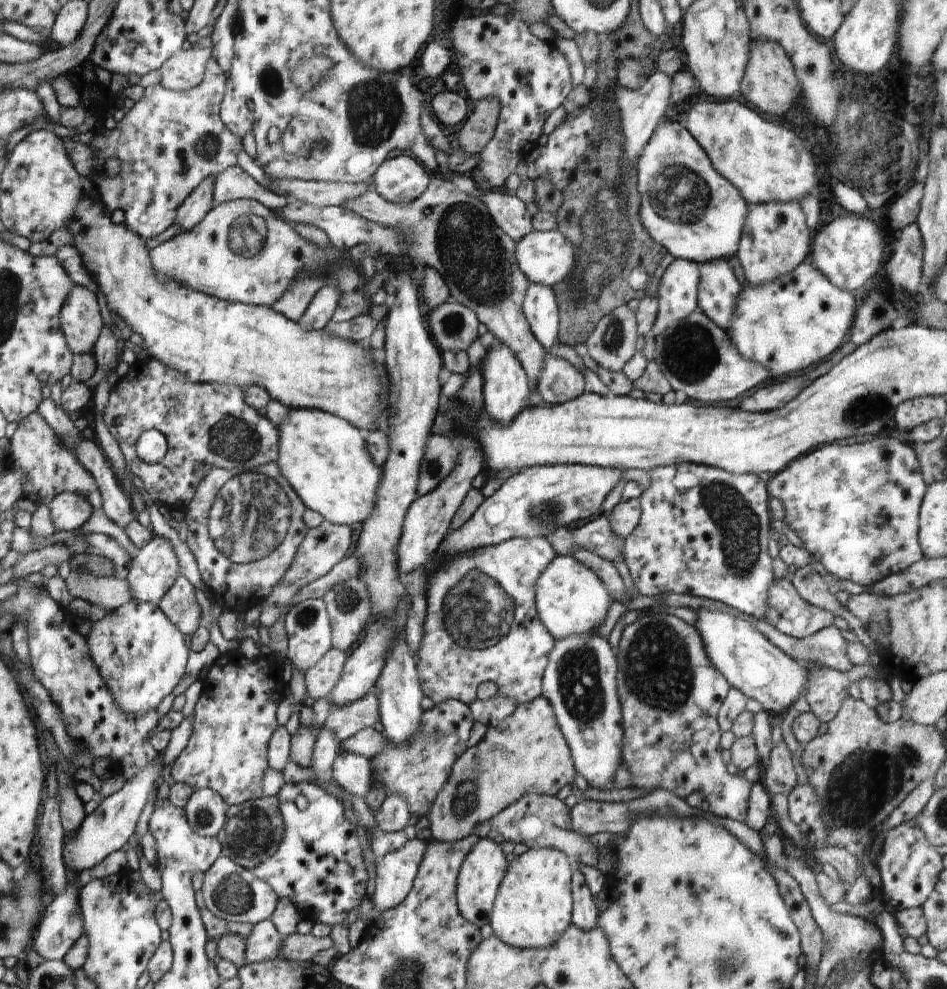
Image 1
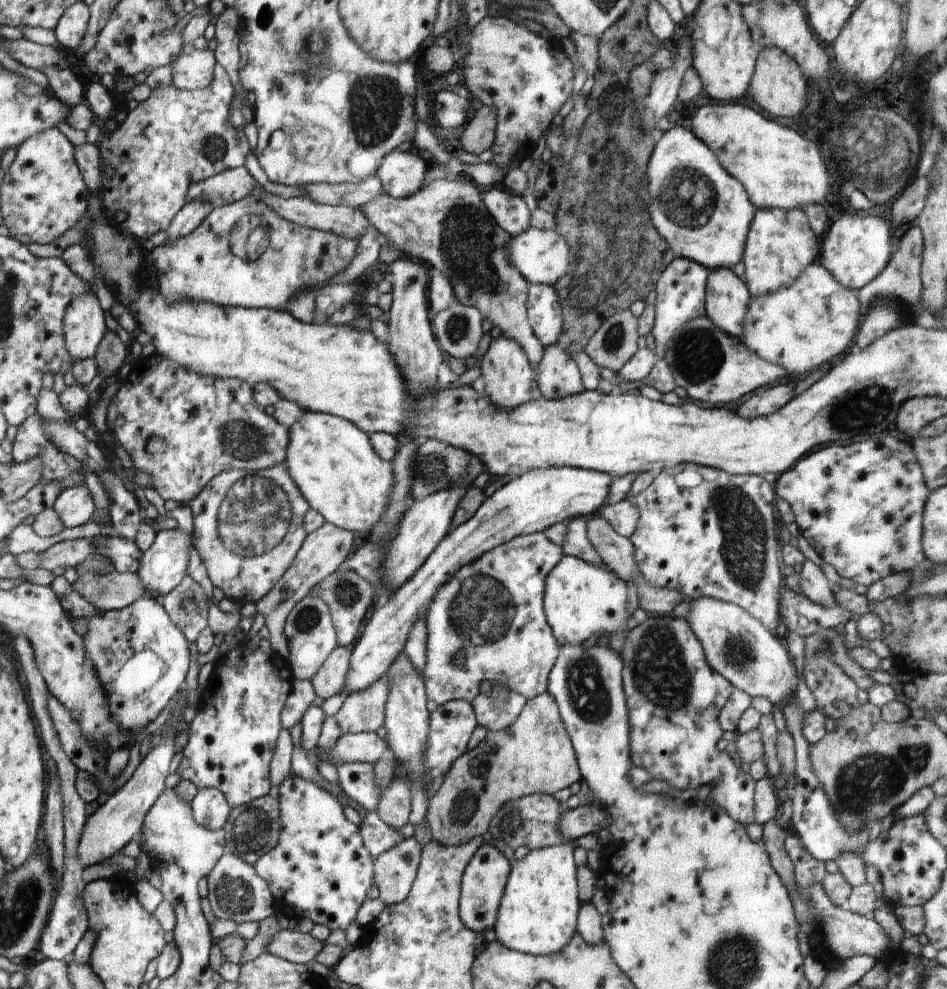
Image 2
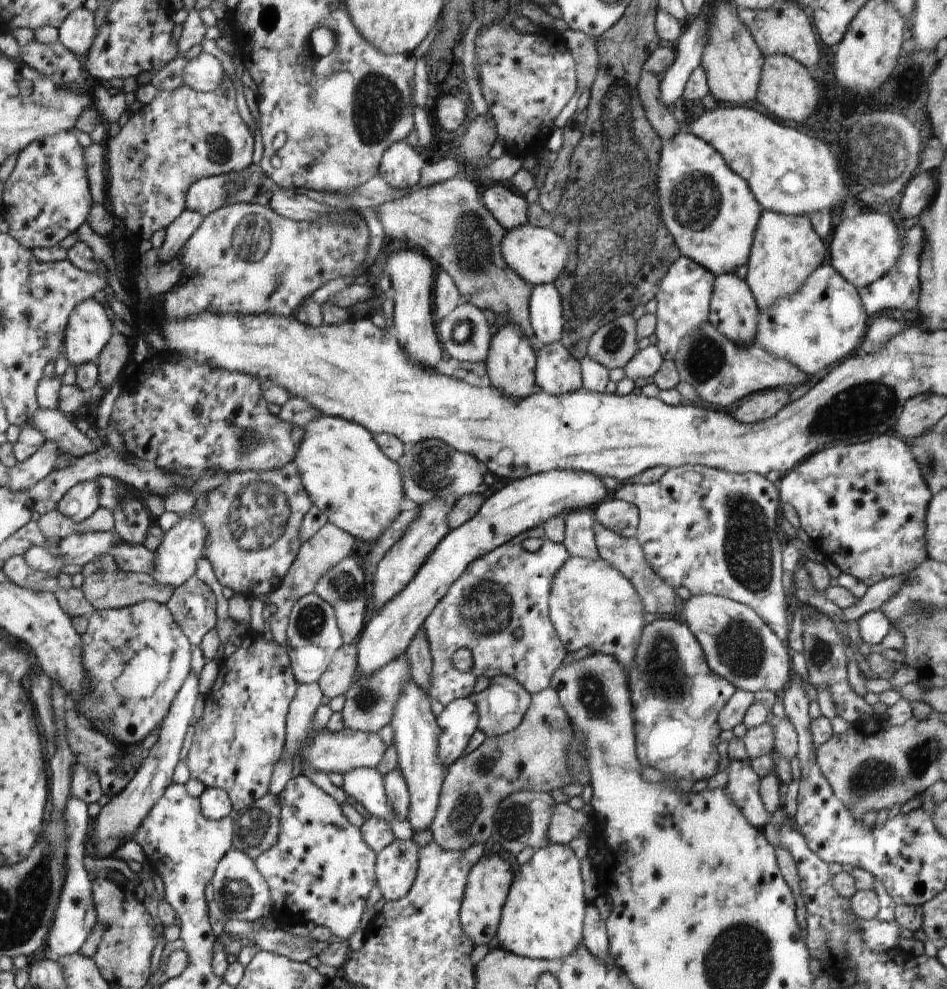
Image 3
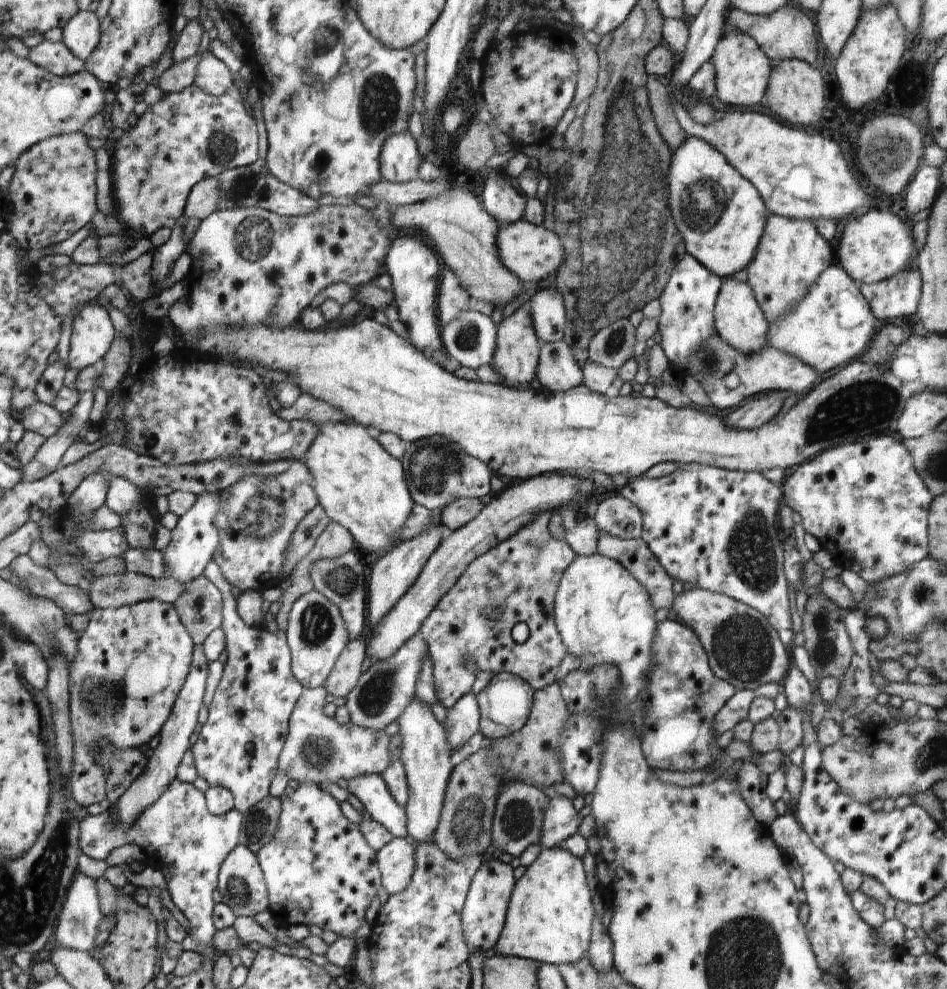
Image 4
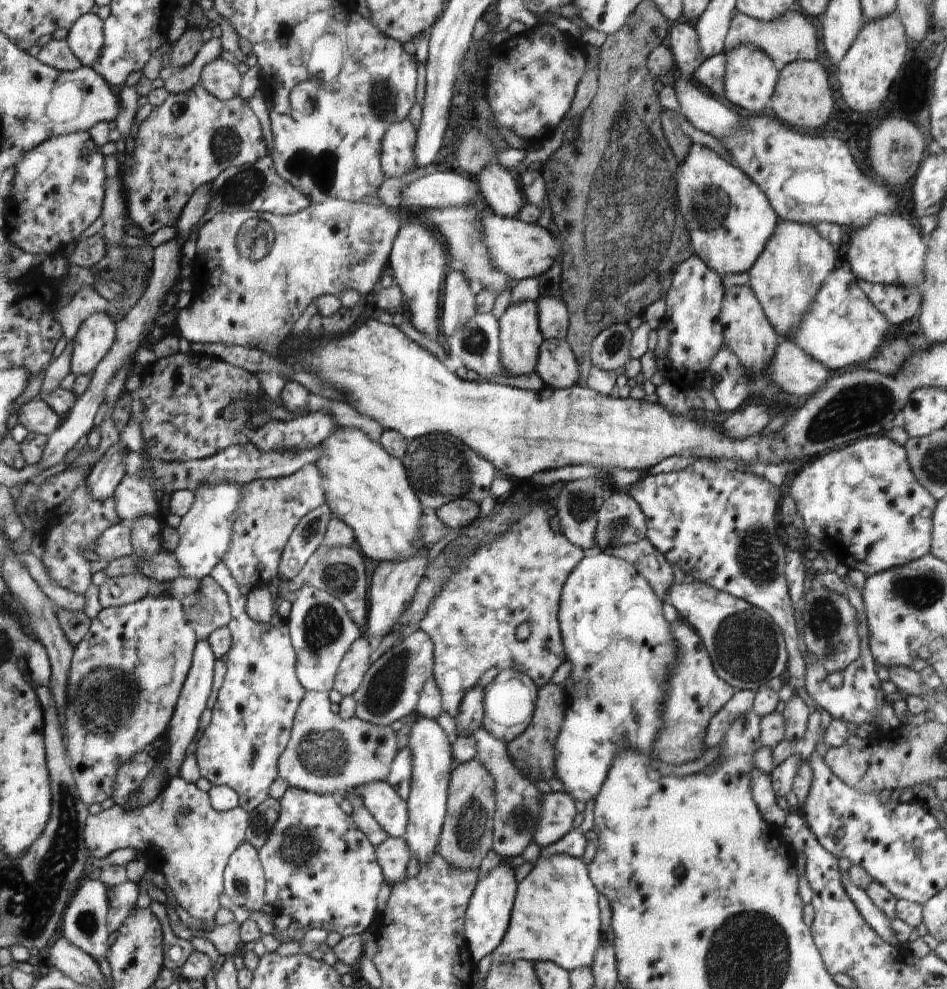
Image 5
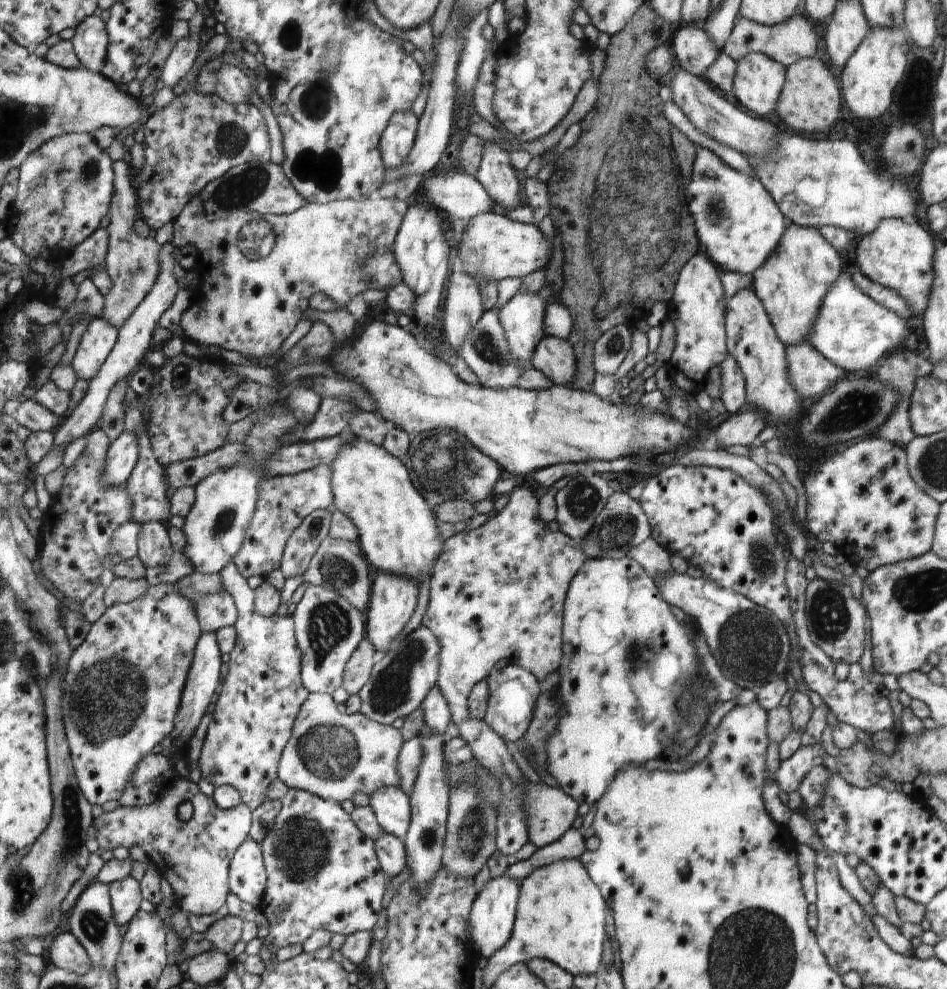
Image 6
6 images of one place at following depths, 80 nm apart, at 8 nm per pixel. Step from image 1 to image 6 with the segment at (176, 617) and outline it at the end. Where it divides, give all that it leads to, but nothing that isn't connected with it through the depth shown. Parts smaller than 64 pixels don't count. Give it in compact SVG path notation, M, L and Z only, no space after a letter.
M224 590L216 594L209 593L208 596L193 601L193 604L196 606L202 633L217 632L224 627L233 626L238 620L236 604Z

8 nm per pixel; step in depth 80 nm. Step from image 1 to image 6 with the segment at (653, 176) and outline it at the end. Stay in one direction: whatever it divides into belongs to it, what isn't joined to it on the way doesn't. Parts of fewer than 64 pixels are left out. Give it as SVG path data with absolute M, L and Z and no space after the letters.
M700 146L686 186L686 198L702 242L702 252L706 252L706 256L722 270L744 276L754 274L766 258L776 252L790 223L773 195L755 177L734 170L716 154Z

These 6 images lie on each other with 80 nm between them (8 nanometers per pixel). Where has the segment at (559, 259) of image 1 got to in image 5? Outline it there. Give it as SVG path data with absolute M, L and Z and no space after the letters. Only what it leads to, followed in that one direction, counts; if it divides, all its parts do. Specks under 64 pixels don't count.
M485 210L482 214L482 242L489 248L494 266L509 279L523 280L540 277L560 255L560 240L556 240L548 230L538 223L530 224L516 218L502 218Z

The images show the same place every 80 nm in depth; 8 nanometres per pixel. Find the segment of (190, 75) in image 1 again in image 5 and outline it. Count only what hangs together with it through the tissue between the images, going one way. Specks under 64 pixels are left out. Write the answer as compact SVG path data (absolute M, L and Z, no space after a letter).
M218 58L204 66L200 84L218 99L232 100L240 94L241 77L236 66Z

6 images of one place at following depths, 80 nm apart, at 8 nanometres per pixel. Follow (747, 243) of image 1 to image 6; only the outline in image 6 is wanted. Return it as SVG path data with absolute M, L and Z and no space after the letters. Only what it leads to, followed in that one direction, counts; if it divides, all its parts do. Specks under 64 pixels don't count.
M789 223L786 238L782 238L782 246L770 256L770 262L752 274L752 290L765 306L772 320L778 339L785 346L796 346L808 341L808 334L816 320L816 314L822 306L824 296L830 286L836 284L842 270L842 258L836 247L825 239L821 232L813 227L802 227Z

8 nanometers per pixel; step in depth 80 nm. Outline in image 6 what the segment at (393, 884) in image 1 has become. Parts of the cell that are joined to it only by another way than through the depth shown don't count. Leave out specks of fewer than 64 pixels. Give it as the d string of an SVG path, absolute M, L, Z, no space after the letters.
M385 831L373 842L376 845L378 863L384 868L386 874L391 877L400 874L406 866L404 844L396 836Z

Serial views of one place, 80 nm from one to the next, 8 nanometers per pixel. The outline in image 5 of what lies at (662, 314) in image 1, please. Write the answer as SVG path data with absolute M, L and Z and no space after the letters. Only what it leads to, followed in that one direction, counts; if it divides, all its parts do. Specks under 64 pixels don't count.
M694 254L678 270L665 299L668 309L664 324L670 332L667 358L672 364L680 364L682 368L694 370L696 382L703 376L702 372L713 364L714 358L722 350L722 342L725 342L725 334L720 324L724 297L725 286L720 275L706 266L705 260Z

